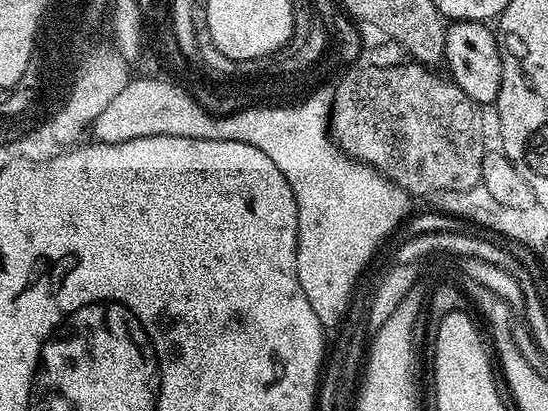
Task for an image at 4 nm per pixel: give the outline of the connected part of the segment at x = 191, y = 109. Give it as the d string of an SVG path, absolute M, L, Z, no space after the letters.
M134 76L107 103L99 119L93 121L92 140L103 145L123 145L126 141L143 139L144 137L182 137L183 139L207 139L208 141L234 141L253 145L279 171L283 171L283 179L291 187L297 204L297 274L299 287L303 287L303 295L307 295L307 303L311 303L311 311L319 315L322 325L340 326L343 318L350 312L349 281L355 280L365 273L365 264L373 257L373 252L385 241L385 236L410 216L410 194L400 189L394 181L389 181L377 169L364 165L354 157L349 157L340 149L331 136L329 118L333 105L329 101L329 87L314 97L301 109L287 109L280 112L262 112L258 107L240 109L236 113L217 116L209 112L196 100L184 84L173 79L160 81L160 76L151 79Z

